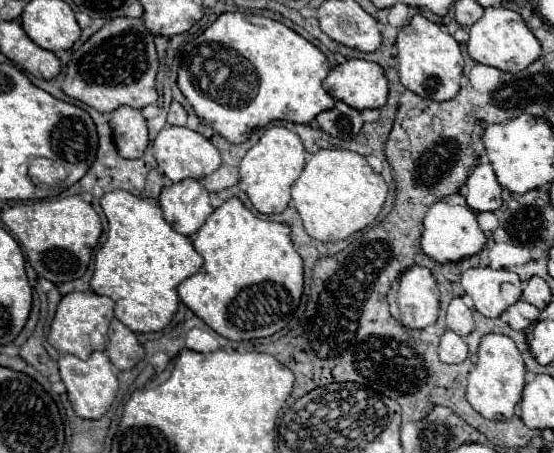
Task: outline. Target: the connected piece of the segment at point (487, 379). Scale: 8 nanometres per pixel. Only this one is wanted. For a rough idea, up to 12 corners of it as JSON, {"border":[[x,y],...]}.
{"border":[[485,334],[467,402],[509,420],[525,386],[515,342]]}

